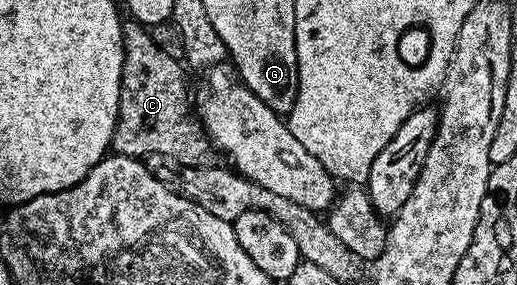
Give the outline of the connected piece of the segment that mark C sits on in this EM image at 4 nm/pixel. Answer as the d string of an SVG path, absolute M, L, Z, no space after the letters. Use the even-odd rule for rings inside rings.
M128 18L123 25L123 76L121 77L121 89L119 90L119 116L117 117L117 125L115 132L111 138L111 151L117 155L134 155L136 157L148 157L147 155L164 155L167 159L179 163L180 168L185 167L213 167L220 162L221 155L214 143L211 141L207 130L203 128L199 122L198 114L193 113L193 95L191 99L191 91L187 88L187 75L183 72L184 64L174 59L172 52L166 47L155 43L155 36L144 24L138 23L136 19Z

